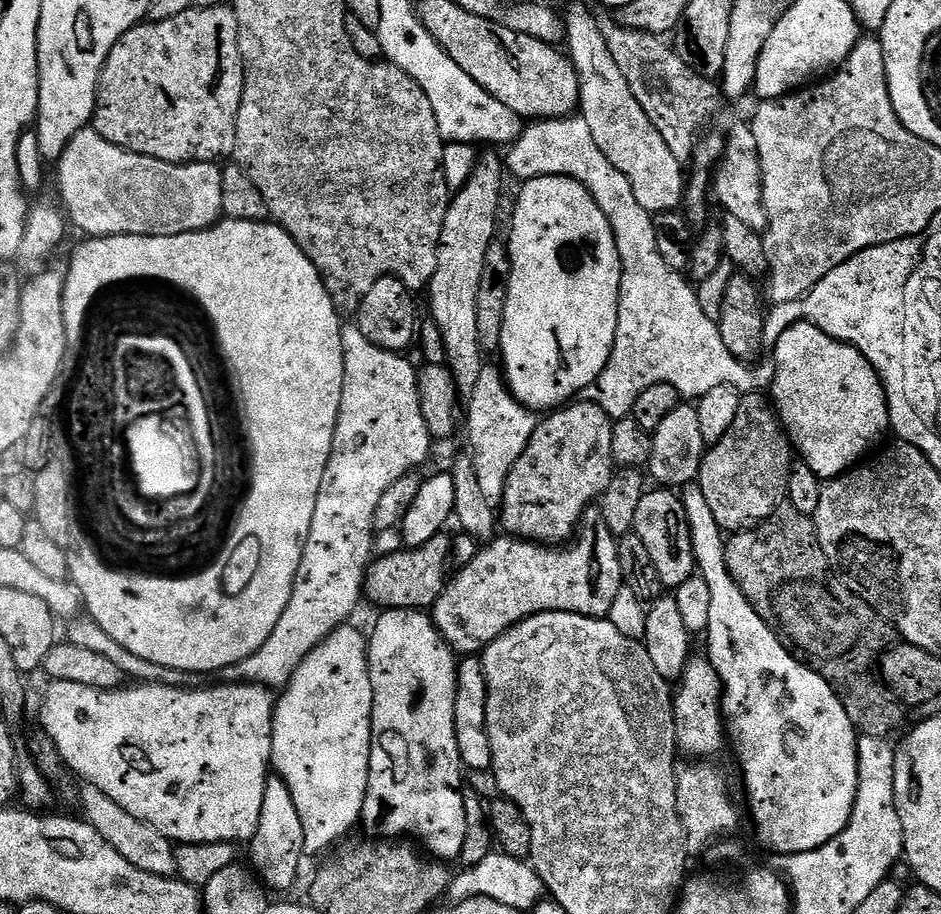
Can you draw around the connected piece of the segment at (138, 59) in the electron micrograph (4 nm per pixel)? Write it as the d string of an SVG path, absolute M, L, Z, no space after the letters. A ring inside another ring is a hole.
M231 7L196 8L178 18L168 18L166 22L153 24L141 23L130 29L110 50L100 75L100 84L96 88L96 109L92 115L91 127L97 134L114 146L124 148L139 156L149 156L167 164L216 164L233 155L236 150L236 119L242 102L244 89L244 63L238 46L238 18Z

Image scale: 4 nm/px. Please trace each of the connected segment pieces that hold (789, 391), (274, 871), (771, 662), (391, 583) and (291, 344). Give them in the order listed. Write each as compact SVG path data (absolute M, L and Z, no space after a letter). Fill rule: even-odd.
M799 320L797 324L792 324L788 327L780 335L771 352L773 368L770 368L770 389L772 388L770 399L774 405L774 411L779 419L780 427L788 435L788 443L792 445L795 455L799 457L803 464L810 466L810 470L814 470L814 474L818 474L821 481L833 480L834 477L841 476L849 468L861 463L877 447L875 444L883 438L884 431L887 433L890 428L888 423L888 395L884 393L883 383L880 381L879 376L876 375L876 369L855 348L850 347L848 344L843 344L840 340L830 338L822 330L818 330L818 326L808 324L805 320Z
M275 774L269 775L266 790L262 793L262 814L258 814L258 830L254 830L249 848L252 854L250 867L260 877L265 889L275 893L274 891L284 892L295 886L296 875L300 872L300 859L305 859L306 856L302 824L290 788Z
M693 482L683 489L682 499L684 502L684 516L688 519L688 536L692 540L692 549L696 559L695 567L698 575L704 579L706 586L710 586L710 618L708 619L708 649L706 655L708 661L714 666L714 670L720 679L722 689L722 715L727 739L730 741L730 748L736 751L736 760L740 763L740 768L744 771L744 792L748 795L748 808L752 811L752 824L756 827L756 836L769 848L769 853L781 853L792 855L798 852L818 850L826 842L830 842L836 835L841 834L851 820L852 807L855 804L855 794L858 792L858 750L856 742L858 733L856 727L850 722L850 714L842 706L838 694L826 682L826 678L816 675L810 671L806 665L792 657L788 647L772 633L770 626L750 606L746 594L734 581L730 570L726 566L726 554L724 546L726 543L725 533L714 522L714 514L706 502L706 497L702 495L699 483Z
M447 535L435 536L430 542L426 542L423 548L408 548L394 554L376 556L369 563L364 578L363 595L372 604L377 604L377 609L389 608L415 608L417 610L431 609L437 598L444 593L446 581L449 579L450 557L452 554L452 541Z
M221 219L219 224L213 224L210 228L203 228L200 232L190 234L178 234L177 236L98 236L85 239L85 244L80 244L72 252L72 261L66 264L64 273L64 301L62 310L64 311L64 325L66 326L66 336L80 336L80 312L84 312L84 304L92 300L92 292L100 289L100 284L108 284L108 280L124 280L124 276L164 276L165 282L174 282L182 285L182 290L196 292L199 300L204 300L208 307L208 312L212 312L212 321L216 323L216 328L220 328L220 341L224 352L228 352L230 370L235 370L236 381L238 381L238 394L244 395L244 413L246 414L246 434L252 435L252 448L254 450L254 490L252 500L246 501L244 516L238 518L236 536L232 536L228 543L228 549L222 550L220 564L212 567L212 572L207 572L200 576L200 580L187 580L186 582L165 582L165 580L128 580L128 576L115 576L113 572L104 572L100 564L96 564L96 556L88 552L88 544L80 540L80 532L72 532L66 538L66 551L68 558L68 575L71 583L76 585L80 591L80 599L87 615L118 646L130 650L138 658L146 662L154 662L158 666L166 666L170 670L182 670L183 672L207 672L223 673L225 668L234 666L250 654L254 654L270 638L274 626L278 626L278 618L282 618L282 610L286 610L286 602L290 602L290 594L294 586L294 578L298 570L298 562L302 562L302 550L306 538L310 534L310 522L314 518L314 506L318 502L318 490L322 486L322 474L328 465L328 456L332 452L334 442L334 430L338 422L338 410L342 402L342 386L344 385L344 355L342 354L342 327L341 313L336 311L334 302L326 290L320 272L306 258L306 254L290 238L286 229L281 228L275 222L265 222L255 220L246 222L245 220Z

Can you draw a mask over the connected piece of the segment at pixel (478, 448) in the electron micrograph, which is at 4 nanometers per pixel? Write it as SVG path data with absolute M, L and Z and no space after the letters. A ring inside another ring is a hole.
M485 366L469 396L472 397L468 400L468 440L472 443L470 456L476 466L478 486L482 486L482 494L488 500L499 502L504 497L504 483L514 462L518 462L526 442L534 434L538 416L512 397L499 367Z

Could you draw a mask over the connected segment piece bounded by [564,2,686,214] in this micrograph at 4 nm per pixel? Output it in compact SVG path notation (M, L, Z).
M578 2L564 14L564 23L566 45L570 48L570 59L579 80L578 110L594 142L603 156L626 175L640 206L653 214L671 213L679 209L686 187L682 162L674 158L669 146L634 98L629 83L608 50L603 29L600 30L589 10Z

